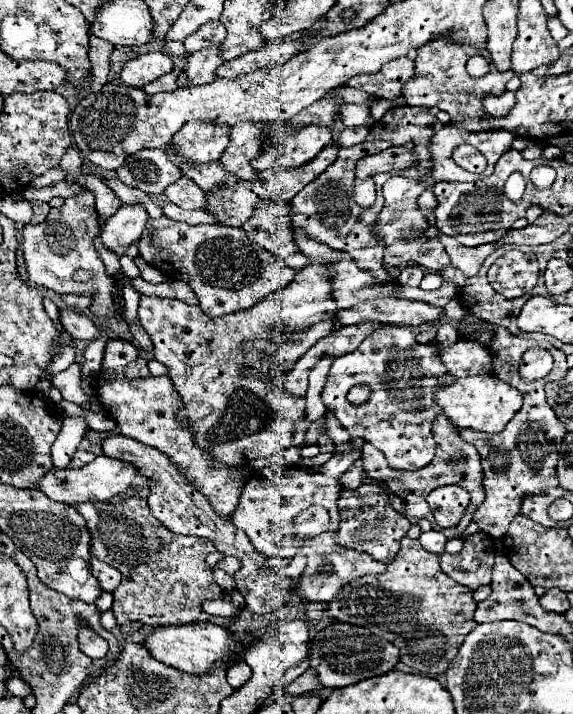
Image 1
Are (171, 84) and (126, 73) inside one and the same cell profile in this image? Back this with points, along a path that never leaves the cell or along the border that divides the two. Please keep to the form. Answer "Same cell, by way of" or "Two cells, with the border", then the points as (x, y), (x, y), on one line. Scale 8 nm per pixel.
Two cells, with the border (142, 88), (143, 86), (146, 86), (151, 82), (157, 81), (160, 77), (163, 77), (165, 74), (170, 74), (173, 71)

